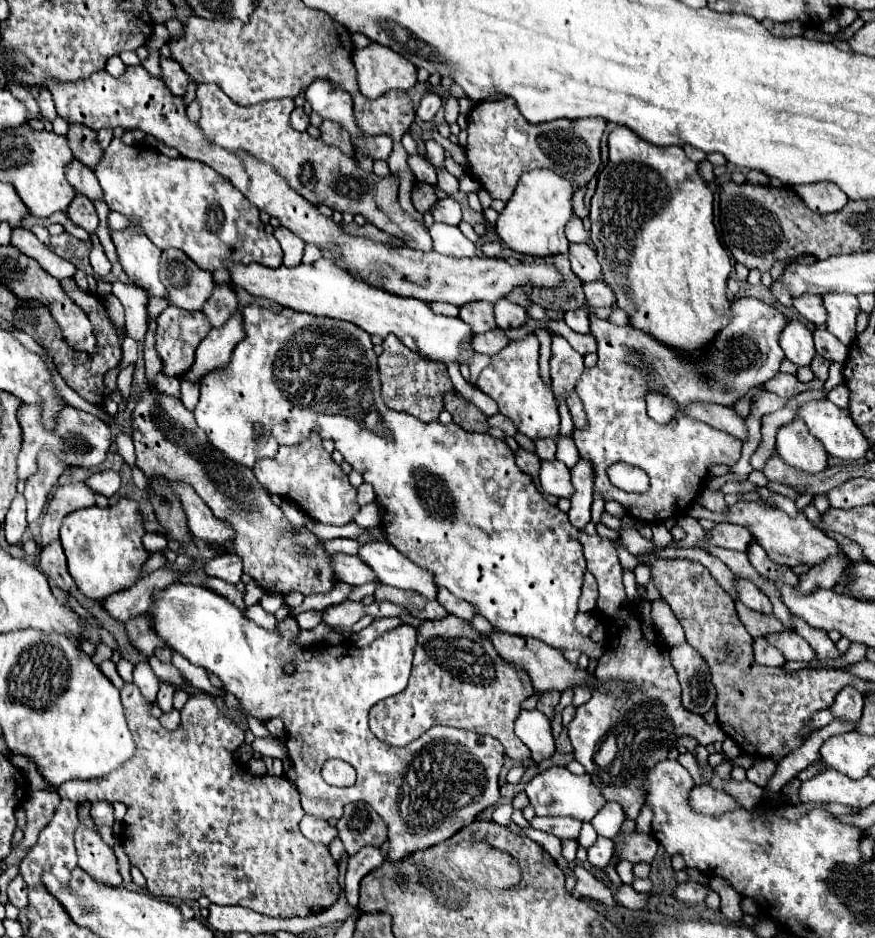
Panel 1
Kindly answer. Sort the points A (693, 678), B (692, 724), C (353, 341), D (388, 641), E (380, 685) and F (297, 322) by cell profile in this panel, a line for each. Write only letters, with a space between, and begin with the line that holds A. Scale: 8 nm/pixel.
A
B
C F
D E

